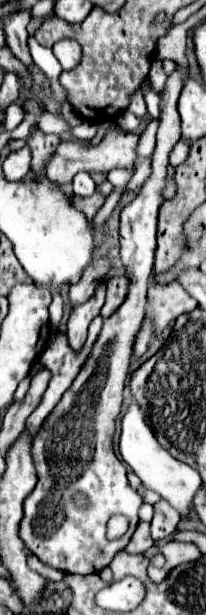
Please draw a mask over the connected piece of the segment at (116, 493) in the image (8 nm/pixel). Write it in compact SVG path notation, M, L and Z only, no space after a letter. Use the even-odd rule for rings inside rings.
M176 65L176 69L168 75L164 89L160 91L160 127L152 155L152 175L120 215L120 259L128 277L128 297L112 313L112 317L104 319L92 353L88 355L74 383L62 395L60 403L44 419L42 429L32 441L32 459L36 465L38 483L24 501L24 517L20 521L18 535L42 563L64 573L100 573L110 565L114 555L128 545L138 525L142 497L130 487L126 479L126 467L112 449L112 439L116 433L116 417L120 415L122 407L122 391L132 361L134 339L144 319L146 289L156 251L158 209L164 201L162 187L166 179L168 155L182 139L176 103L184 87L184 79L186 71ZM78 491L90 497L90 507L80 509L72 503L72 497ZM114 513L128 517L130 525L120 539L110 541L106 537L106 525Z

